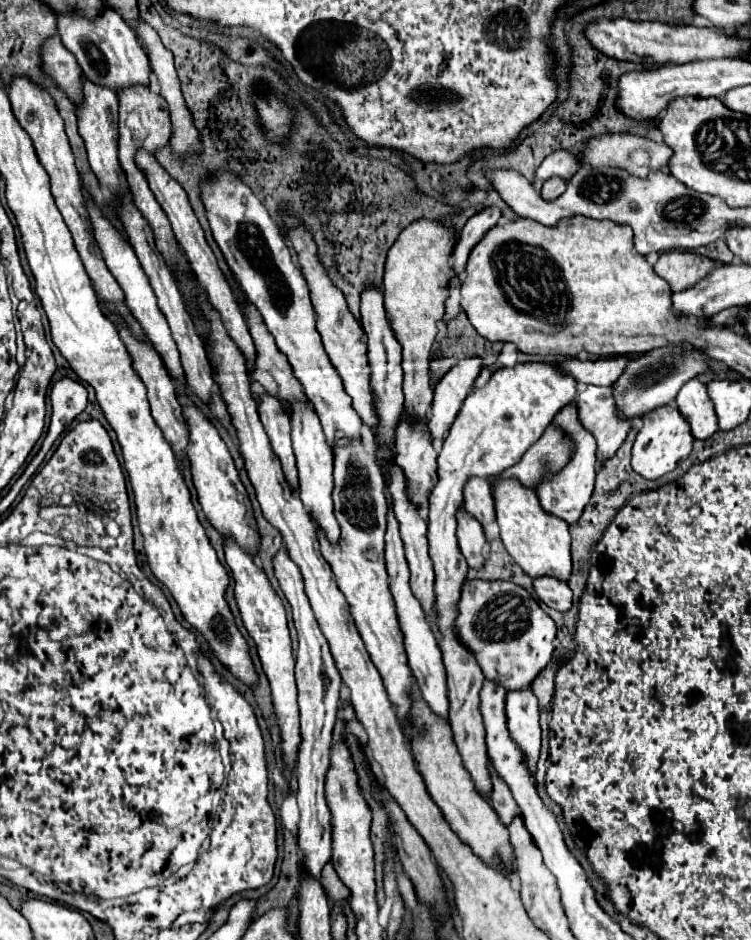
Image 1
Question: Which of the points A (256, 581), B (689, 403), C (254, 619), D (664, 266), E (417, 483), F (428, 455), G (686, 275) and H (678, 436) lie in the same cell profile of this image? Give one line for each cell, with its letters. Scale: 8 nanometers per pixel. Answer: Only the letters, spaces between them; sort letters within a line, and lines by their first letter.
A C
B
D G
E F
H

